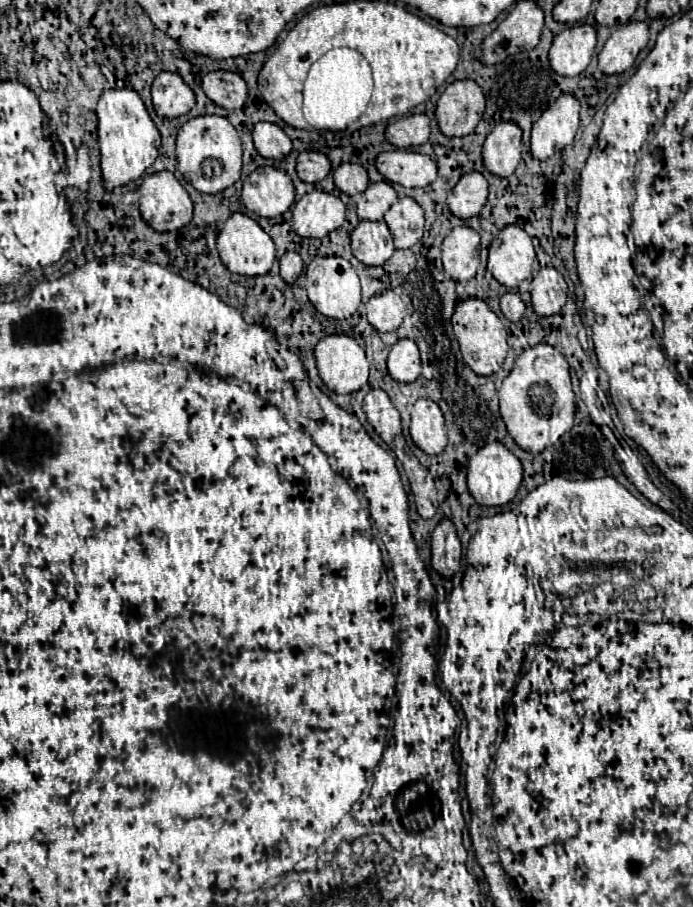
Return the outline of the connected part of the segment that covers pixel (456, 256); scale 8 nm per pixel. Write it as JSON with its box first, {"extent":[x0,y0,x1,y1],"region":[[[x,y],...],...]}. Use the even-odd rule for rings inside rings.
{"extent":[443,227,479,283],"region":[[[455,227],[443,241],[443,271],[449,279],[465,283],[479,267],[479,235],[471,227]]]}

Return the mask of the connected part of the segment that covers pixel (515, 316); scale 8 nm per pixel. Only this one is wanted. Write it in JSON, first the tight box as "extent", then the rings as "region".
{"extent":[501,293,525,321],"region":[[[505,293],[501,297],[501,311],[503,315],[509,319],[509,321],[519,321],[523,317],[523,311],[525,311],[525,305],[523,301],[519,299],[517,293]]]}

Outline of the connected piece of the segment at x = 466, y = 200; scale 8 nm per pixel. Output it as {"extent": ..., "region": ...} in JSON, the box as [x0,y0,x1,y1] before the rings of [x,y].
{"extent":[447,173,487,219],"region":[[[467,173],[447,195],[447,205],[451,213],[459,219],[469,219],[481,213],[487,201],[487,181],[481,173]]]}

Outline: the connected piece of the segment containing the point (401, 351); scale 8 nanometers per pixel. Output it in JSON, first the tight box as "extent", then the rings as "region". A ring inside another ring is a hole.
{"extent":[387,339,421,383],"region":[[[409,339],[397,341],[389,353],[387,371],[397,383],[413,383],[421,375],[421,359],[417,345]]]}

